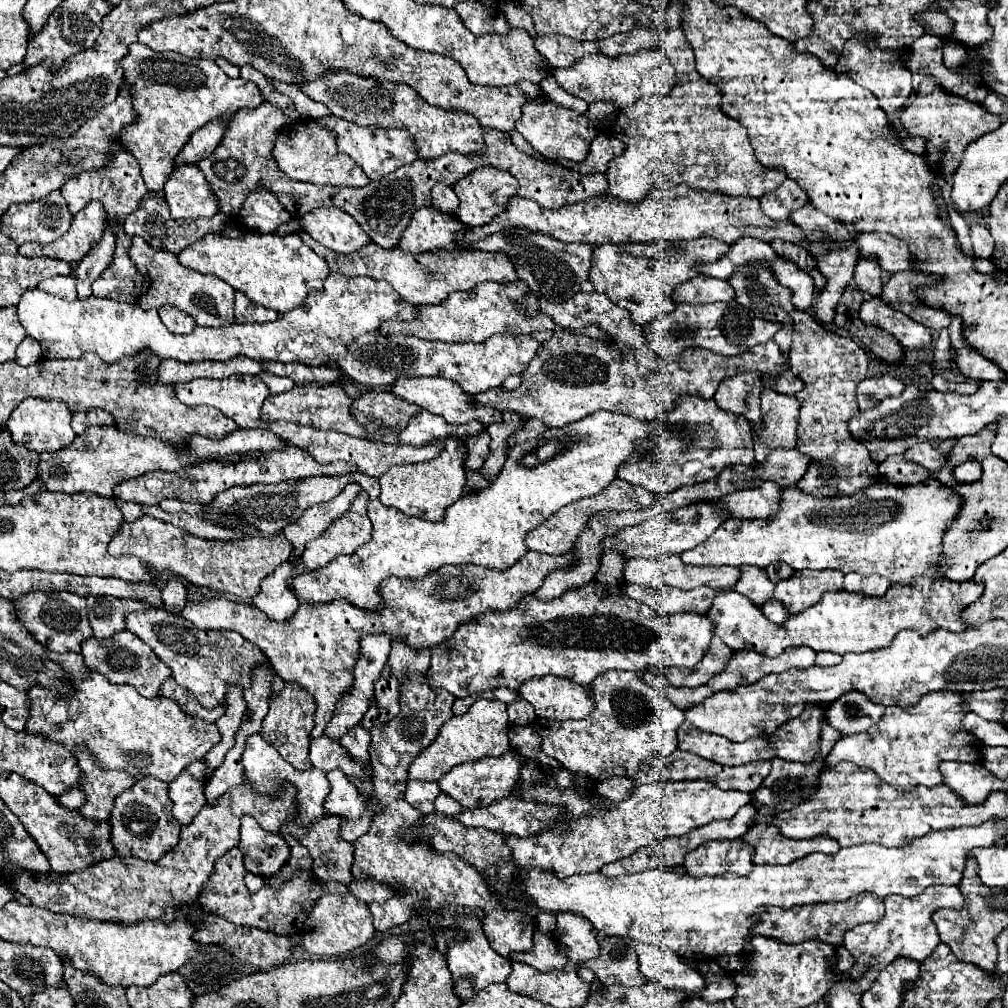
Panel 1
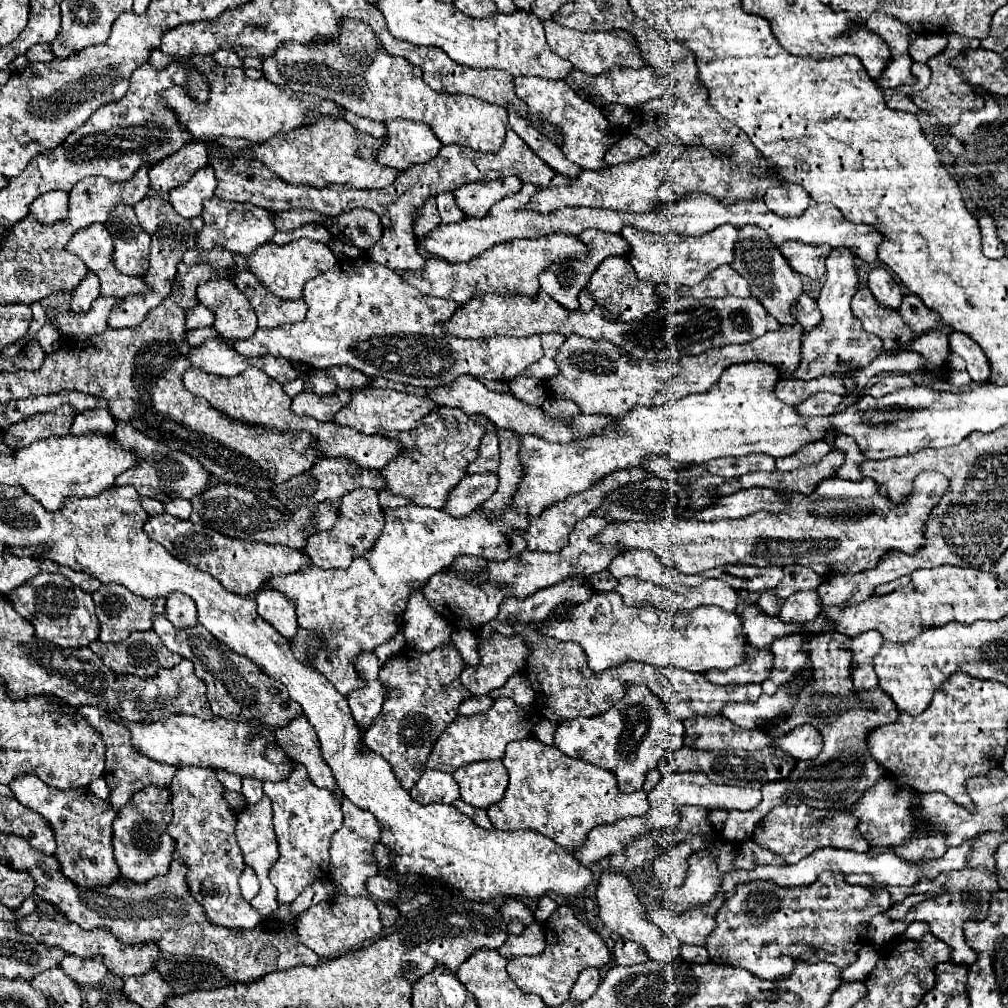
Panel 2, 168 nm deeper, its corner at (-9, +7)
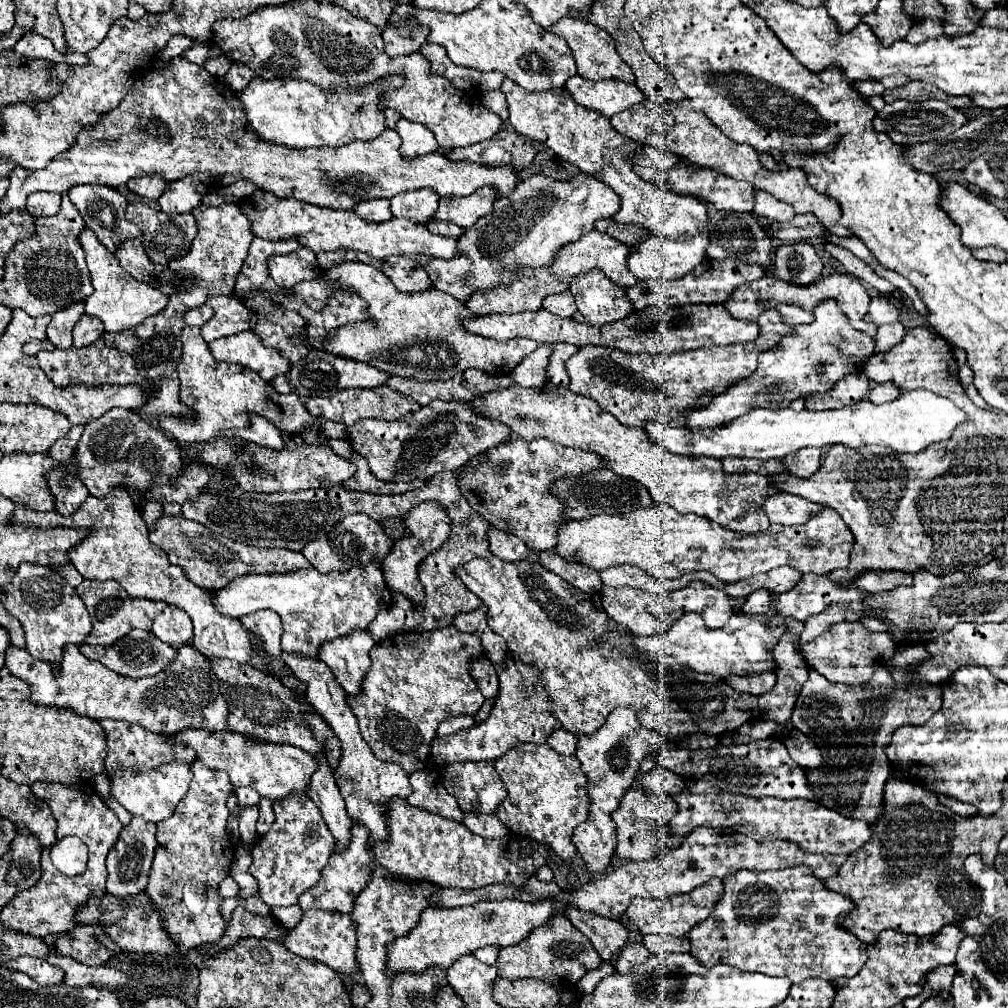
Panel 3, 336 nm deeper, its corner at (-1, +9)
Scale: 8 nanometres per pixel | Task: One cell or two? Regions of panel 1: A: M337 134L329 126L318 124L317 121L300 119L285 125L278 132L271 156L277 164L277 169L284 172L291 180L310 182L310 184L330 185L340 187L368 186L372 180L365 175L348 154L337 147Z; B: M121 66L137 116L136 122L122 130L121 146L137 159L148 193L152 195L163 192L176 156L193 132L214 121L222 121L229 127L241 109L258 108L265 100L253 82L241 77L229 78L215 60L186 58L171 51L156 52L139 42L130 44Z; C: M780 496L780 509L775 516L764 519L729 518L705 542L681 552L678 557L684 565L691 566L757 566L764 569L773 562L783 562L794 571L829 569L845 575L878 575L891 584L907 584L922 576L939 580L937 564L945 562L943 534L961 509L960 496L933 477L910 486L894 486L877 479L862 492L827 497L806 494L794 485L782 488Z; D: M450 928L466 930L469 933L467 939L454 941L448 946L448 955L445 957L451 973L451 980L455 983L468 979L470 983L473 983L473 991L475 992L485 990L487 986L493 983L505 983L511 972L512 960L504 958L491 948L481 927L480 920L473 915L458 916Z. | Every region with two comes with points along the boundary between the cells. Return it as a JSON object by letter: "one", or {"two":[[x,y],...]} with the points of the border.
{"A":"one","B":"one","C":"one","D":"one"}

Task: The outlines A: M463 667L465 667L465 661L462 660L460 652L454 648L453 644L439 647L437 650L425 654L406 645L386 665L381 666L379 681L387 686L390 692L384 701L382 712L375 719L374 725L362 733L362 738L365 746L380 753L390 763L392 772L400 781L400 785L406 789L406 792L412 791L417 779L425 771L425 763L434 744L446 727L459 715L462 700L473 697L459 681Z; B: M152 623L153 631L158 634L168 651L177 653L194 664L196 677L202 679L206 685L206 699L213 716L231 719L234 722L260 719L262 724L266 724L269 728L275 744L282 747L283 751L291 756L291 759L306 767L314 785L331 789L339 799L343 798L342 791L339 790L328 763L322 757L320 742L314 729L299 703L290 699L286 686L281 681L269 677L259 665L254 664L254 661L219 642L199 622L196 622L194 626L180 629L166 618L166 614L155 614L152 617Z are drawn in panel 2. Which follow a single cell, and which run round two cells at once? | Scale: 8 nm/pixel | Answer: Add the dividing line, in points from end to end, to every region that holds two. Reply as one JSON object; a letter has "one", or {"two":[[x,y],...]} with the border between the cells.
{"A":"one","B":{"two":[[302,713],[292,718],[286,724],[268,727]]}}

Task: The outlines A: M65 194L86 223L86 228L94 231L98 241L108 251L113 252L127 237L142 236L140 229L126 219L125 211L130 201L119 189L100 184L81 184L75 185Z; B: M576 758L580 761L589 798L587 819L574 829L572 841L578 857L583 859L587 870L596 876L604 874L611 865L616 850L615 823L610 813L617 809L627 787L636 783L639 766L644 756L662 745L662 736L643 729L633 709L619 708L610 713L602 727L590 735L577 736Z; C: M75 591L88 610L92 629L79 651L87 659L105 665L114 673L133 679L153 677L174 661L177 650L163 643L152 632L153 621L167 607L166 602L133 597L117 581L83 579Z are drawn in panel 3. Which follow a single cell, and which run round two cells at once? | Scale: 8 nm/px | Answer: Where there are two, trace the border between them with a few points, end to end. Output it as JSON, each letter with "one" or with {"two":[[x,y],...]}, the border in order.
{"A":"one","B":"one","C":{"two":[[151,631],[134,628],[114,642],[105,645],[85,642]]}}

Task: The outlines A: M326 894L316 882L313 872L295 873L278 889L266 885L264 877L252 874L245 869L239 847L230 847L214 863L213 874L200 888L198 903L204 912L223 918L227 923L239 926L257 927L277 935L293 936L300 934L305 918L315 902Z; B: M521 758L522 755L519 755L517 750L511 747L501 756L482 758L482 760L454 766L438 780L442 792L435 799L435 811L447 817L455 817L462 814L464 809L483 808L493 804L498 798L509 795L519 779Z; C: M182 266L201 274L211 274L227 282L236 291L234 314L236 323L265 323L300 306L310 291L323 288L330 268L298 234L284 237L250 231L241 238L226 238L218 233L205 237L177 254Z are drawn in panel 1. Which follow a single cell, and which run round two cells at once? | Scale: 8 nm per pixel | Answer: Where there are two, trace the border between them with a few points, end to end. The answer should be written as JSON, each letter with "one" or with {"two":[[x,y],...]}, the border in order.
{"A":{"two":[[247,871],[244,874],[243,882],[250,893],[254,893],[263,885],[266,885]]},"B":{"two":[[442,791],[453,798],[464,808]]},"C":{"two":[[236,291],[238,289],[255,303],[274,309],[279,315]]}}

